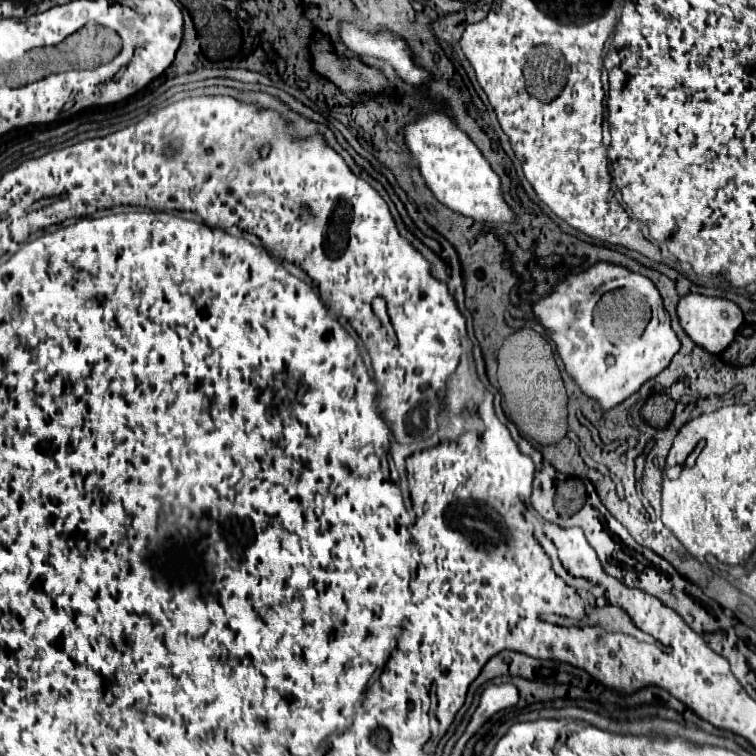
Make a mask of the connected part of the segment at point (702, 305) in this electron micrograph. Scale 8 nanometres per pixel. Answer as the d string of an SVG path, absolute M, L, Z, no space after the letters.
M688 294L682 296L678 302L678 318L680 318L680 326L684 328L684 332L704 350L708 350L710 354L720 354L726 350L726 346L732 342L736 330L740 328L740 324L744 322L742 310L726 300L726 298L712 298L712 296L704 296L704 294Z

